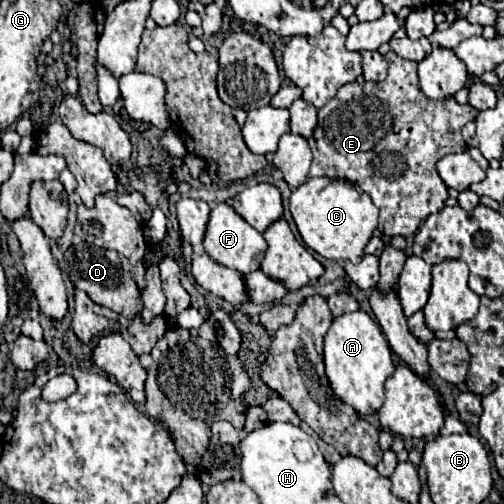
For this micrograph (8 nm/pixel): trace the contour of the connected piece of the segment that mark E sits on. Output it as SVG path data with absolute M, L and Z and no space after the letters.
M393 51L385 55L389 61L389 75L381 83L365 81L363 85L349 83L343 85L337 95L319 109L319 123L315 127L313 137L309 139L313 151L313 163L309 177L331 177L345 179L359 185L379 207L379 231L383 235L409 235L419 229L419 225L431 215L443 209L447 195L447 185L441 181L435 163L449 153L463 153L467 149L461 127L469 121L475 121L479 111L475 107L459 105L455 97L447 95L439 101L429 99L419 89L417 63L401 59Z

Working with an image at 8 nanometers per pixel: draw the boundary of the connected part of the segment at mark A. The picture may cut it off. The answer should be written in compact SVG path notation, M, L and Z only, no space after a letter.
M343 313L333 319L325 337L325 375L337 399L351 405L361 417L377 413L383 405L383 383L395 371L391 351L385 347L385 337L379 325L365 313Z

